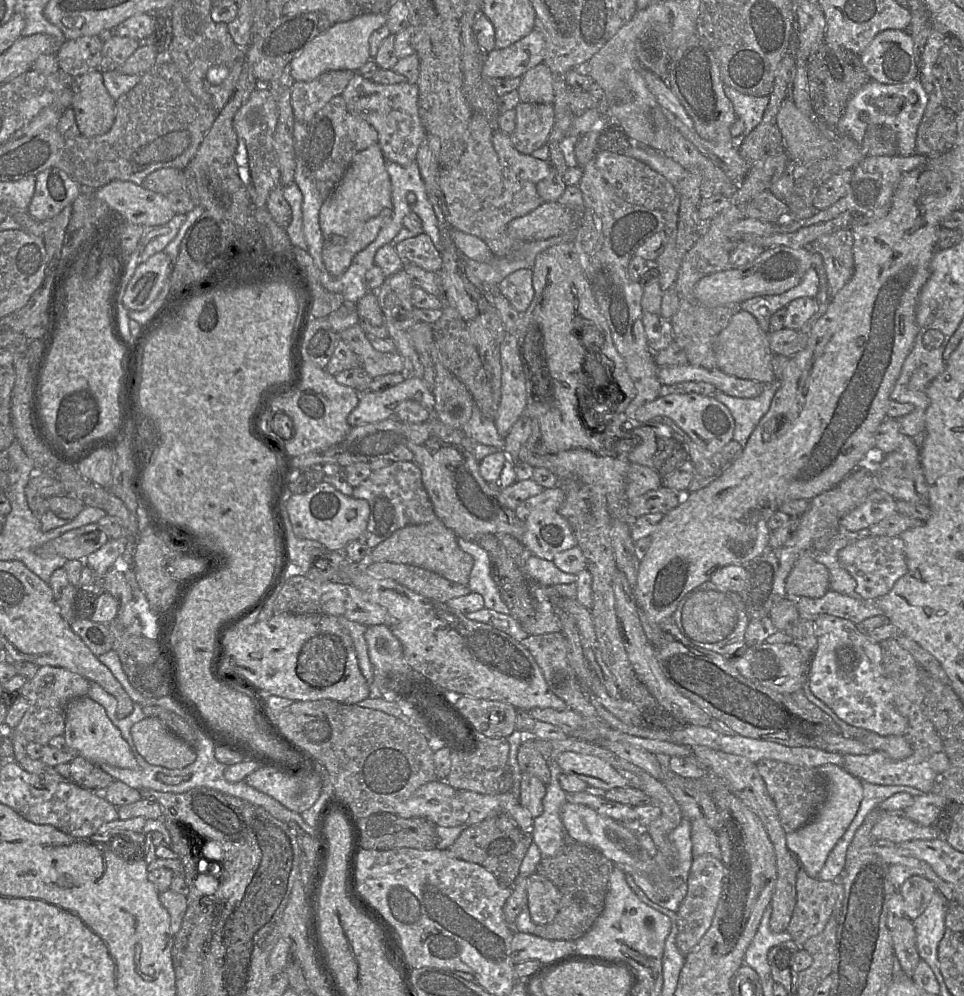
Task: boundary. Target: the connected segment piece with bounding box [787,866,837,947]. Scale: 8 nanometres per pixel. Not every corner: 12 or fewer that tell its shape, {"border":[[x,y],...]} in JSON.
{"border":[[801,868],[787,931],[799,946],[823,931],[834,913],[833,881]]}

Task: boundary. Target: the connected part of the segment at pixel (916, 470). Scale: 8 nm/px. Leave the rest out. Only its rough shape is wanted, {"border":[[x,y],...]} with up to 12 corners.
{"border":[[912,437],[883,457],[875,489],[929,505],[928,484]]}

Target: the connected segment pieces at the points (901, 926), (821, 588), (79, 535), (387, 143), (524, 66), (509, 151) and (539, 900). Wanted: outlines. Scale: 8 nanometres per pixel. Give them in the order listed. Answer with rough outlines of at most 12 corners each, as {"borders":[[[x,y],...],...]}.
{"borders":[[[897,919],[891,928],[894,953],[912,978],[920,962],[912,921]],[[803,552],[786,579],[787,596],[820,598],[830,573]],[[91,523],[47,541],[35,553],[83,560],[108,539]],[[356,73],[341,94],[387,161],[416,161],[427,135],[417,84]],[[534,28],[487,53],[482,73],[496,87],[542,63],[546,43]],[[495,129],[500,163],[518,178],[537,184],[550,162],[520,153],[508,134]],[[527,877],[527,908],[536,925],[553,921],[561,895],[547,878]]]}

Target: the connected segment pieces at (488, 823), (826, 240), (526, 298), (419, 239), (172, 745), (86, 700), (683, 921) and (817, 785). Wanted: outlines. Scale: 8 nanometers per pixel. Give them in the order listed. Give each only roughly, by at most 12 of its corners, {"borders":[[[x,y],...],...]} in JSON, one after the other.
{"borders":[[[497,817],[468,826],[447,849],[512,887],[531,832]],[[852,231],[822,235],[822,257],[832,299],[854,273]],[[532,269],[508,275],[498,286],[519,313],[534,297]],[[426,233],[395,247],[406,263],[429,272],[442,265],[440,252]],[[155,717],[135,723],[131,735],[151,765],[183,769],[196,751]],[[88,696],[66,706],[64,737],[96,765],[137,769],[105,708]],[[693,858],[676,912],[676,945],[685,957],[712,924],[725,866]],[[769,759],[756,767],[786,834],[826,800],[817,771]]]}

